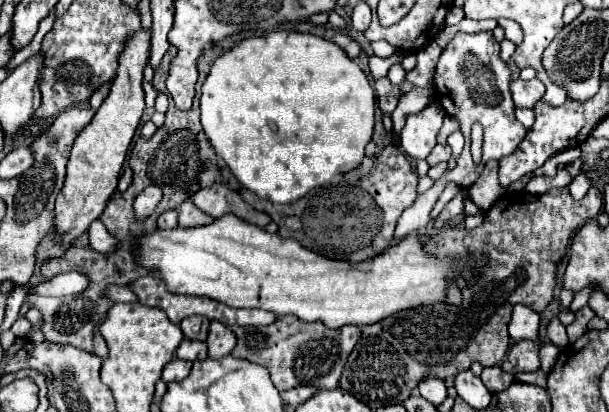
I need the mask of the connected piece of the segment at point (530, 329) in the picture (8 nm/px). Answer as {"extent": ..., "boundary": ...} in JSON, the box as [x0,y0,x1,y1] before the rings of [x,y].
{"extent":[508,303,540,341],"boundary":[[[521,303],[514,305],[508,324],[508,333],[513,341],[536,341],[539,337],[540,315],[534,309],[528,309]]]}

